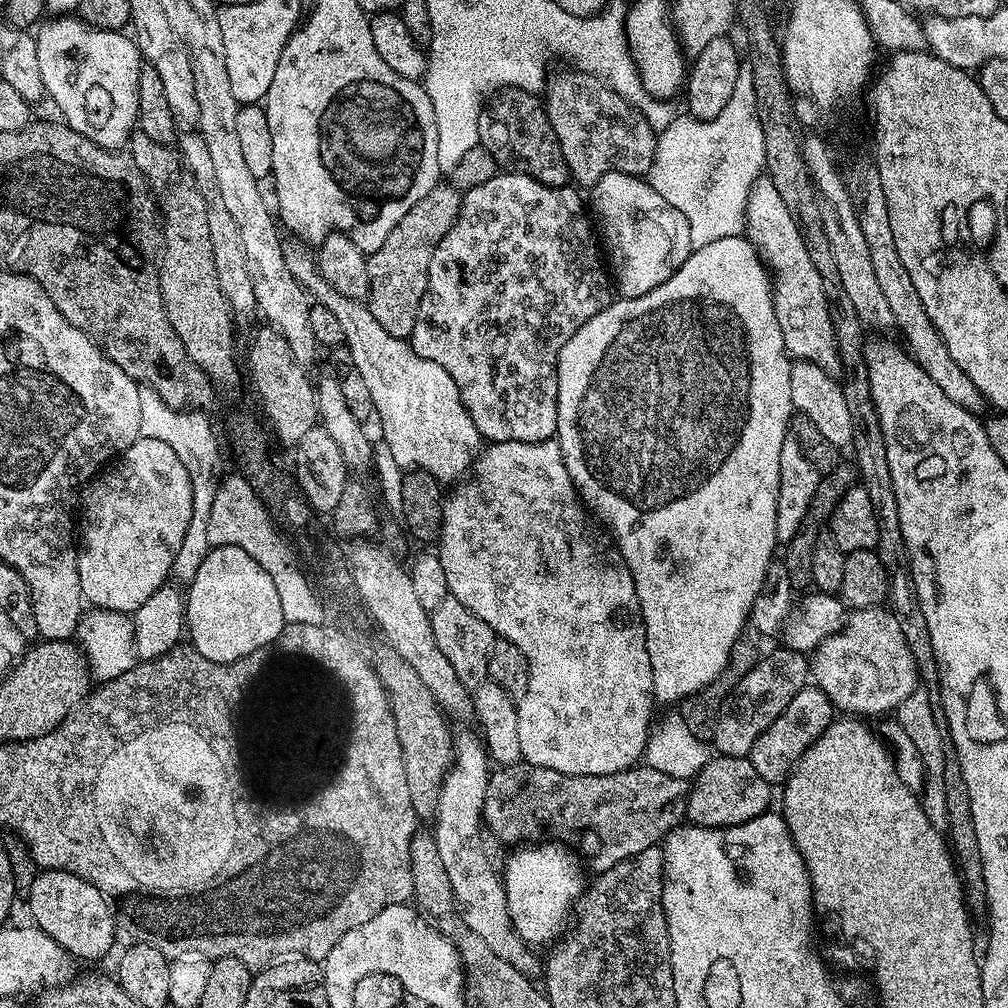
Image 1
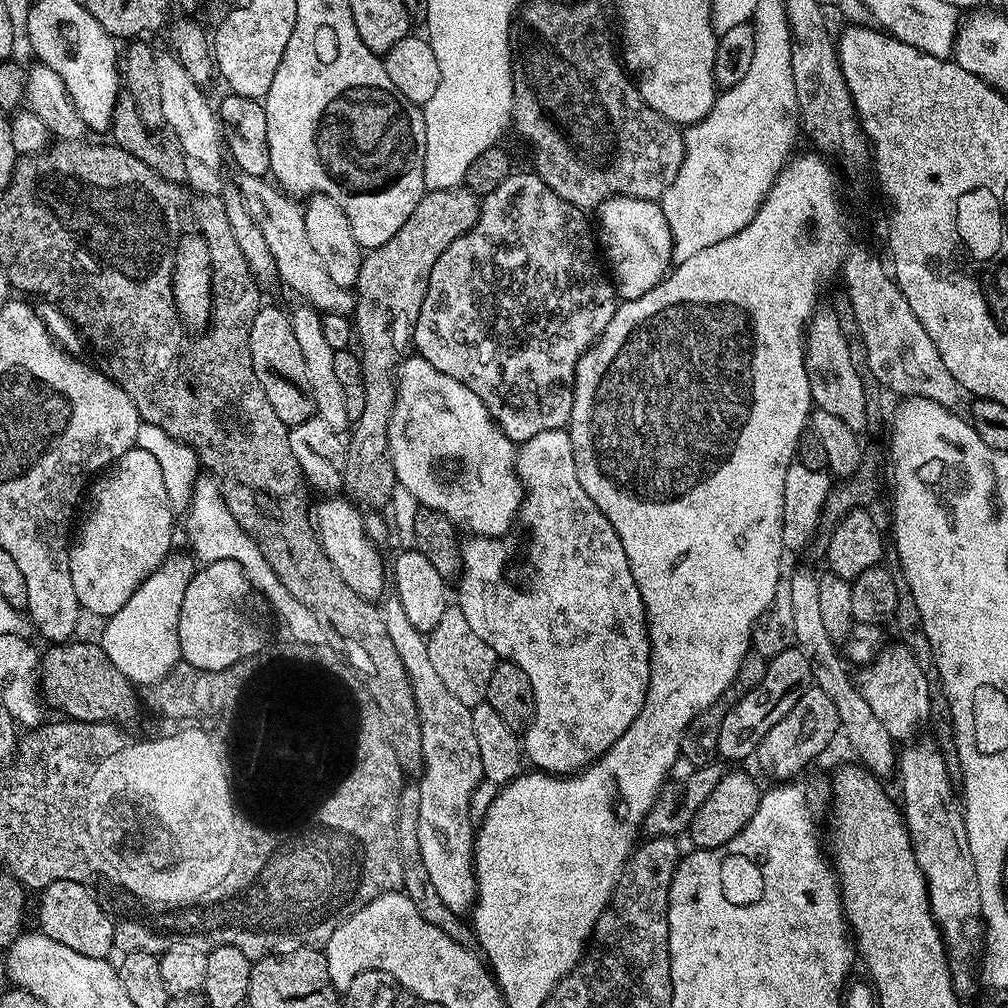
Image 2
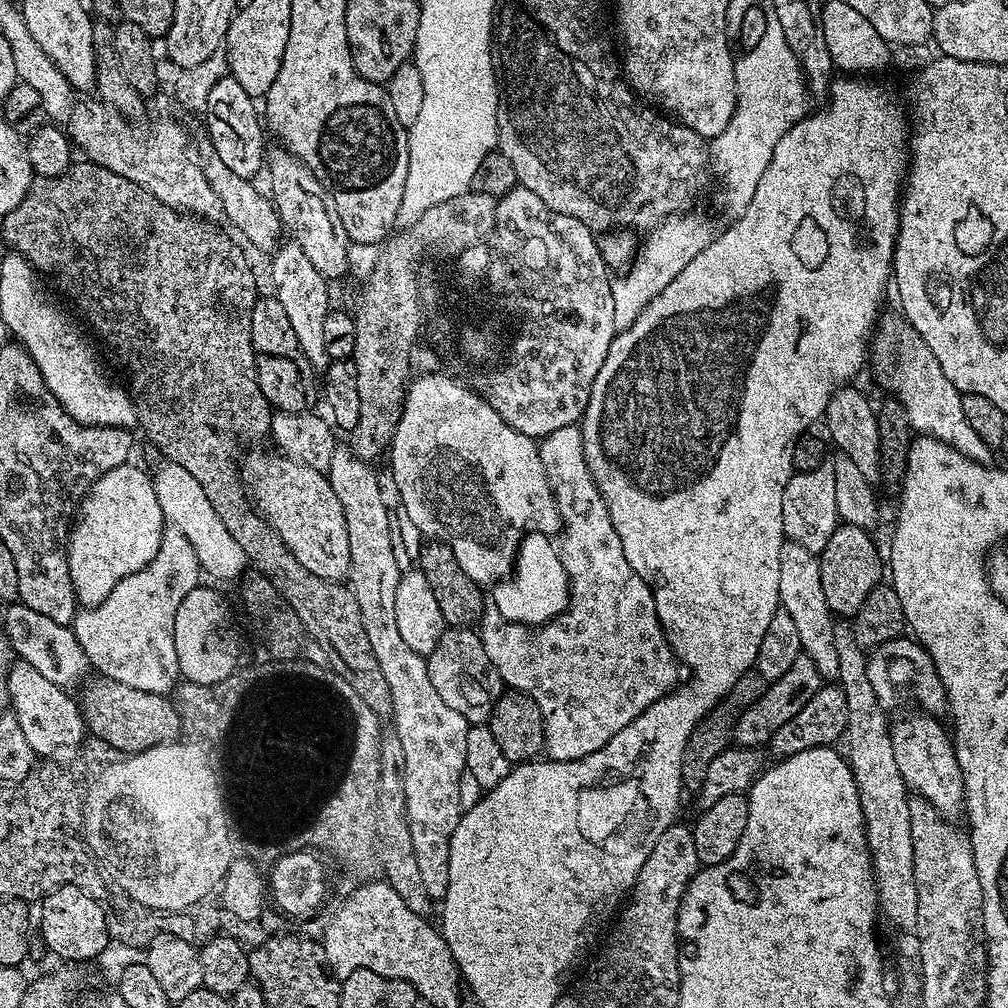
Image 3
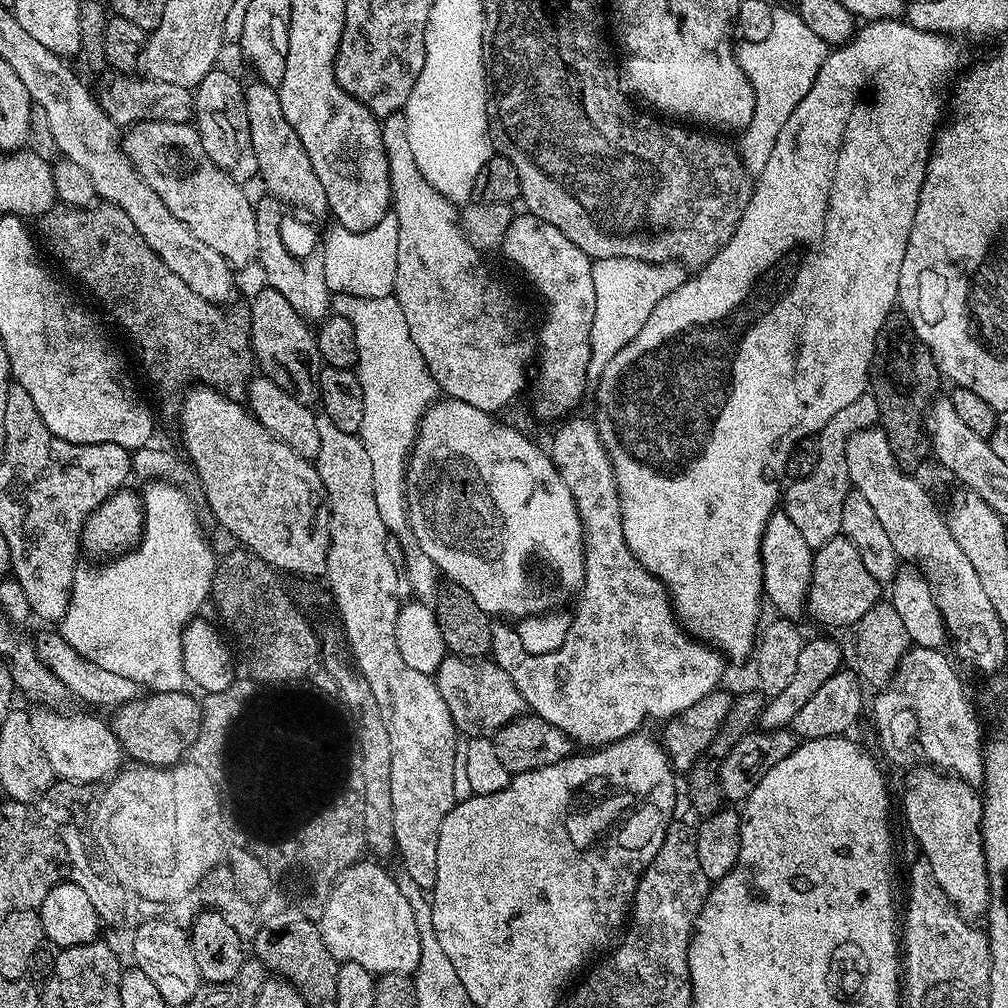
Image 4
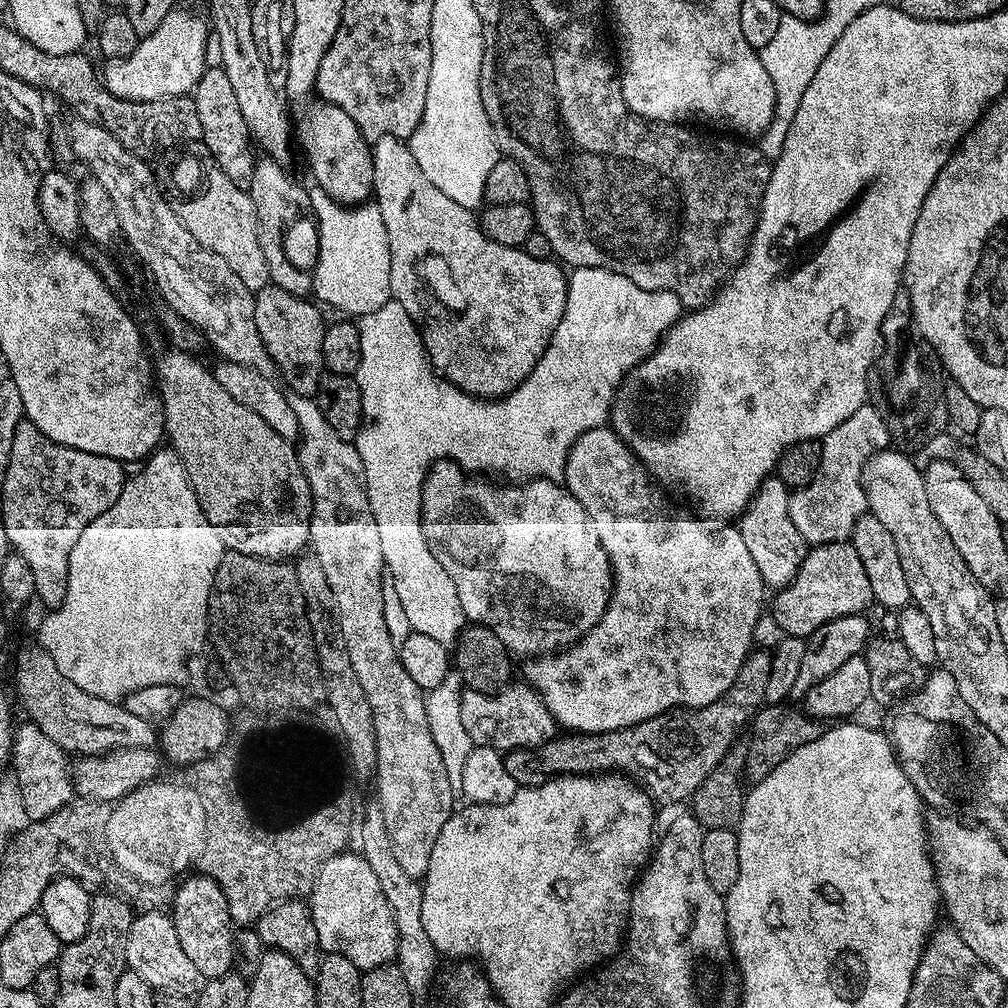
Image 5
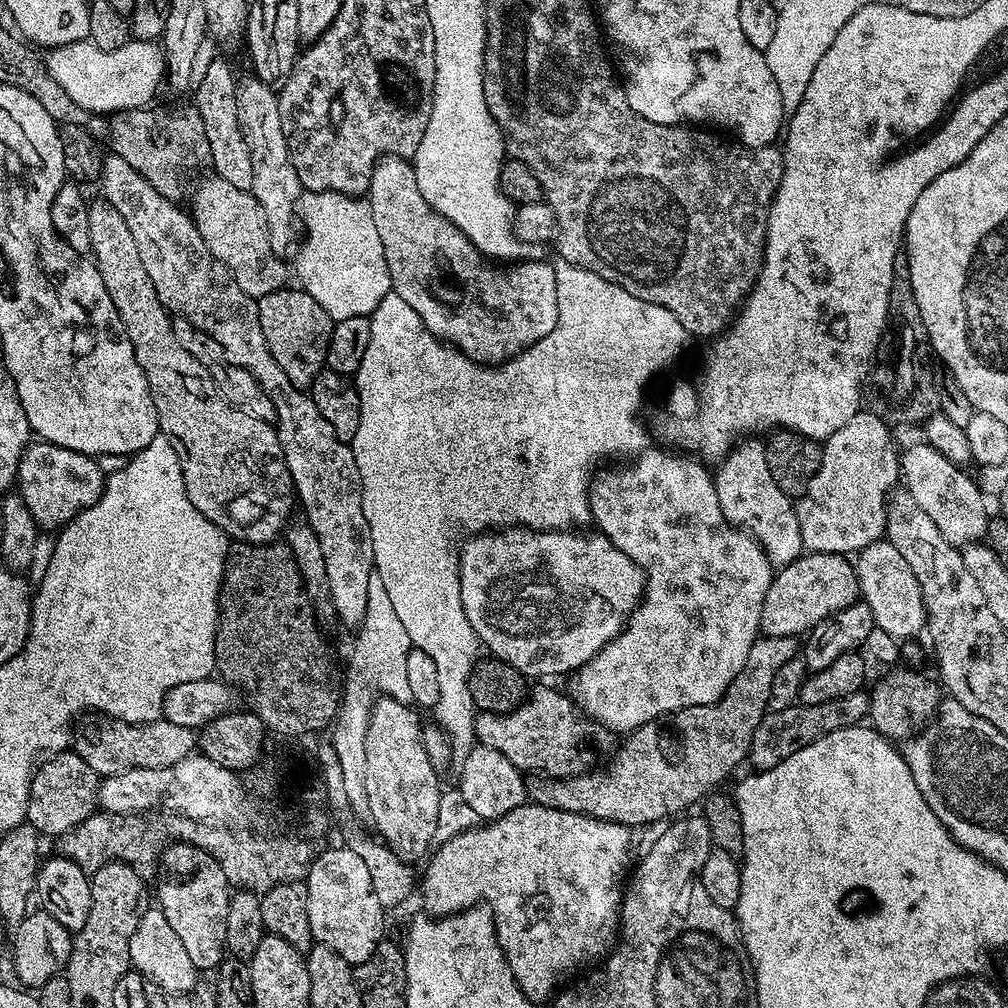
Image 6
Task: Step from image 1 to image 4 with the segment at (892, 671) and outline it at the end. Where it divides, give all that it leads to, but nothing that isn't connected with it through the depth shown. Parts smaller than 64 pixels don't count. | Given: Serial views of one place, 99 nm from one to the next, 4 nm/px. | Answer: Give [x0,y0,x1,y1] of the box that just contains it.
[904,767,990,922]

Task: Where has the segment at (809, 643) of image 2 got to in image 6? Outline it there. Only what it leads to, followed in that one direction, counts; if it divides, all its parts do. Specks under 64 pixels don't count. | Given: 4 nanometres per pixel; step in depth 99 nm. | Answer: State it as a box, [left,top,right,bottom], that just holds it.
[714,447,805,569]

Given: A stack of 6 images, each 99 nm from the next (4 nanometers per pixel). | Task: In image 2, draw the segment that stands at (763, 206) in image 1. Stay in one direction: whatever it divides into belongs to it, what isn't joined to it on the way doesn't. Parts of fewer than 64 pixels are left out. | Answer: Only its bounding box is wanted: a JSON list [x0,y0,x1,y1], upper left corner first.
[804,310,869,433]

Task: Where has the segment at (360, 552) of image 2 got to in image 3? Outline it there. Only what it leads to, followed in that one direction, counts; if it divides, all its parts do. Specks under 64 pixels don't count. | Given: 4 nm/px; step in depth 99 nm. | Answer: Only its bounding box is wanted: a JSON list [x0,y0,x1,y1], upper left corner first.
[242,452,350,581]

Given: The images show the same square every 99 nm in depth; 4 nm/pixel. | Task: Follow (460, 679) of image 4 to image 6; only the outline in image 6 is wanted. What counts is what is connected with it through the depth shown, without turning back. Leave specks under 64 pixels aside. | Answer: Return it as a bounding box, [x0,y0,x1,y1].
[474,687,614,780]

